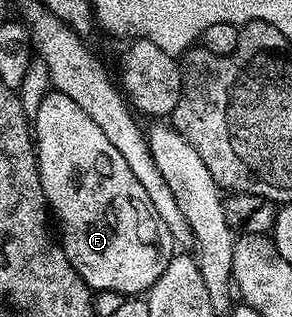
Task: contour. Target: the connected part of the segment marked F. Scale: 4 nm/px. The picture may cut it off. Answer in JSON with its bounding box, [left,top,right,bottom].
[33,90,177,298]

